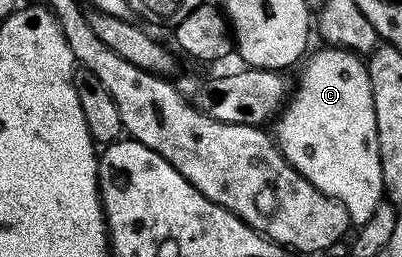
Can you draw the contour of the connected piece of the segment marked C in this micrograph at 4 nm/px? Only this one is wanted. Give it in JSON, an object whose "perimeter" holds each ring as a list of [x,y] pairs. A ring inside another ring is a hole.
{"perimeter":[[[330,45],[322,49],[324,51],[317,52],[315,56],[312,54],[302,64],[304,67],[299,75],[299,84],[296,87],[294,84],[289,98],[274,120],[273,138],[285,161],[289,161],[289,165],[293,165],[293,169],[297,169],[297,173],[301,173],[305,181],[312,183],[330,199],[343,204],[352,224],[362,225],[369,221],[369,217],[373,217],[373,213],[385,199],[377,141],[377,113],[373,109],[373,89],[366,62],[356,52]]]}

